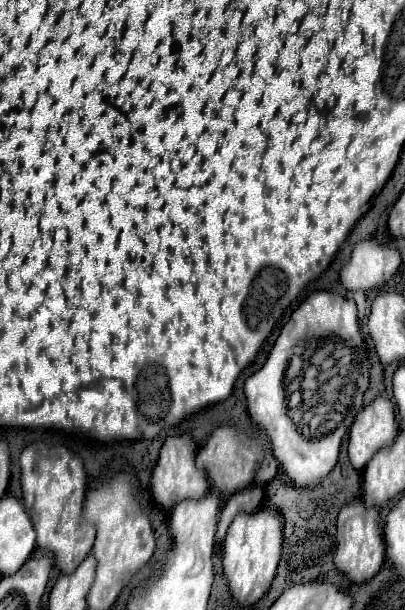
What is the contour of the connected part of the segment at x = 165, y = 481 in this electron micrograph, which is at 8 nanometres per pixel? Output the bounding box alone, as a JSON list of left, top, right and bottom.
[150,434,210,510]

